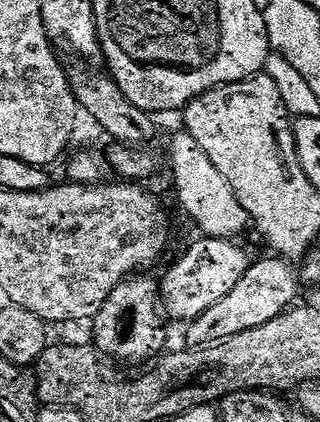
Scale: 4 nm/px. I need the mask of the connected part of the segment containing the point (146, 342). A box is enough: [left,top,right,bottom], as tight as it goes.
[92,275,168,365]

